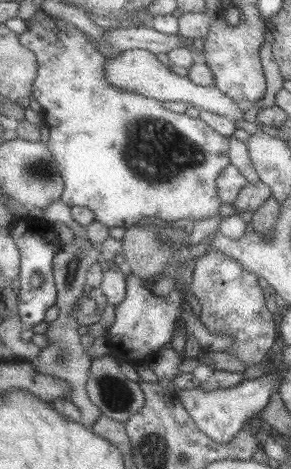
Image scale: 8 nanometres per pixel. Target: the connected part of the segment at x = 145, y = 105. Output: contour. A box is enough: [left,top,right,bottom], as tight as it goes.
[19,16,231,229]

